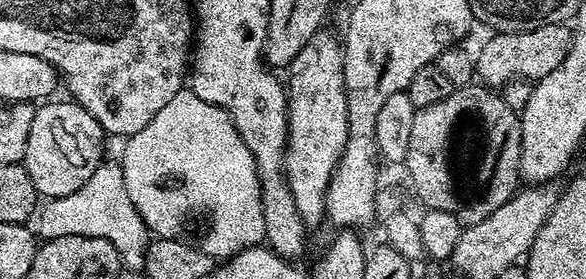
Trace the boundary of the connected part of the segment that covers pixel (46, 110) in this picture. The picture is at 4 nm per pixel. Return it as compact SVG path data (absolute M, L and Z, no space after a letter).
M56 101L36 107L23 162L26 173L30 173L30 181L34 181L37 196L45 200L66 197L82 189L82 185L90 181L94 169L98 169L105 158L106 132L102 125L98 125L98 121L94 121L94 117L90 117L90 113L86 113L86 109L74 101L52 102Z

